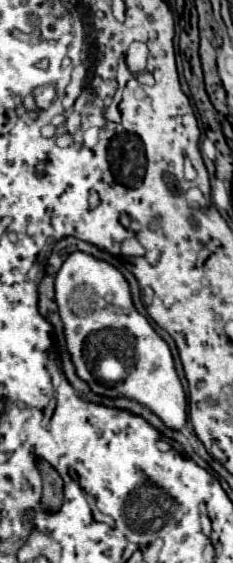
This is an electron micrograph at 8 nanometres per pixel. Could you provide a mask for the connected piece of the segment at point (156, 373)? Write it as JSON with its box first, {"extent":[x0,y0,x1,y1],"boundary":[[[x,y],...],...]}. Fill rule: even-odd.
{"extent":[56,251,186,429],"boundary":[[[74,251],[56,275],[56,303],[64,321],[66,343],[76,373],[90,389],[106,397],[132,397],[150,407],[166,427],[182,429],[186,423],[186,393],[176,373],[170,347],[134,307],[126,277],[108,261],[96,259],[84,251]],[[106,359],[116,359],[124,365],[124,377],[120,381],[98,379],[100,363]]]}

